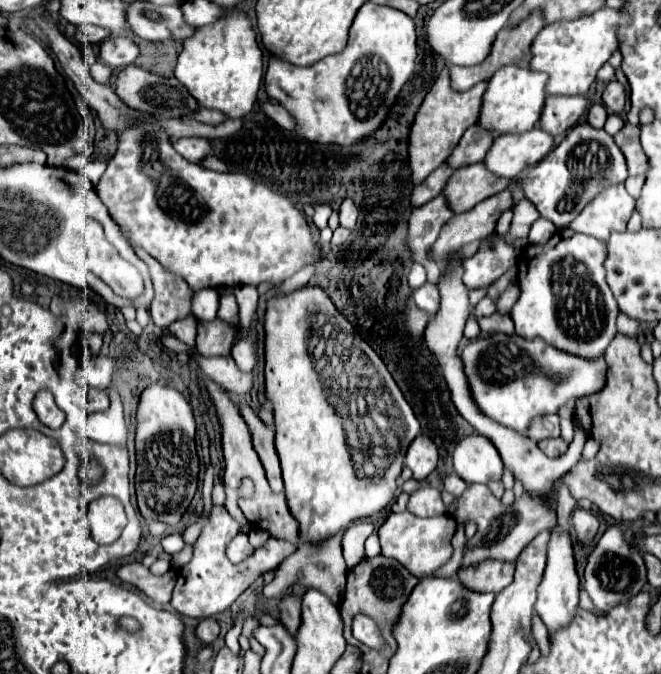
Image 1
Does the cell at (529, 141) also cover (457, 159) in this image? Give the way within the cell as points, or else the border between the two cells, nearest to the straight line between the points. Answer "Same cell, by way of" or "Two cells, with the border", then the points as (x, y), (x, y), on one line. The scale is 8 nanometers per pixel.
Two cells, with the border (482, 163), (482, 160), (484, 160), (486, 154), (488, 153), (488, 150), (490, 149), (490, 146), (492, 146), (492, 144), (494, 143), (495, 137)

